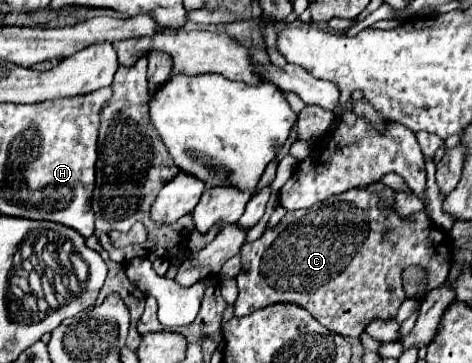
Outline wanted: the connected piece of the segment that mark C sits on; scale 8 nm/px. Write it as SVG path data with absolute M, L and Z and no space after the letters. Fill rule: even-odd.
M374 182L366 188L352 188L348 192L336 194L328 198L326 202L318 202L318 206L306 208L306 210L290 210L280 220L278 226L266 230L258 240L246 242L240 250L242 268L236 276L238 282L238 300L234 304L234 316L246 316L252 310L278 304L278 302L296 302L298 306L306 308L320 324L324 324L328 330L338 332L342 336L360 336L368 320L380 318L380 320L392 320L400 308L400 304L406 300L404 292L404 280L402 272L408 266L420 266L426 270L426 292L440 286L450 270L452 262L452 238L432 238L434 234L434 222L430 216L420 210L410 218L400 218L394 210L394 190L386 186L384 182ZM380 202L386 204L388 216L382 216ZM386 228L392 230L390 238L394 238L394 230L402 236L400 246L392 246L392 242L382 244L382 234Z

